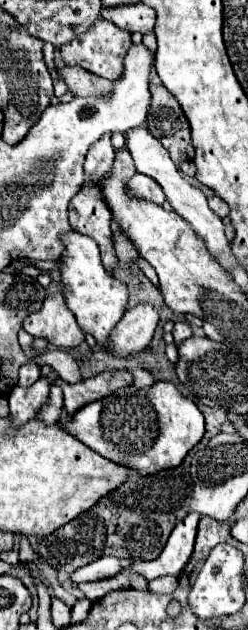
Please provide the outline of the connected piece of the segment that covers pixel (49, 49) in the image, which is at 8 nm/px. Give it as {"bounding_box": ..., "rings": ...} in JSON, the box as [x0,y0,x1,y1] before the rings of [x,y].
{"bounding_box":[43,42,61,81],"rings":[[[49,42],[44,43],[43,56],[44,56],[45,63],[49,69],[52,80],[57,81],[60,80],[61,78],[54,64],[54,51],[55,51],[55,47],[51,43]]]}

